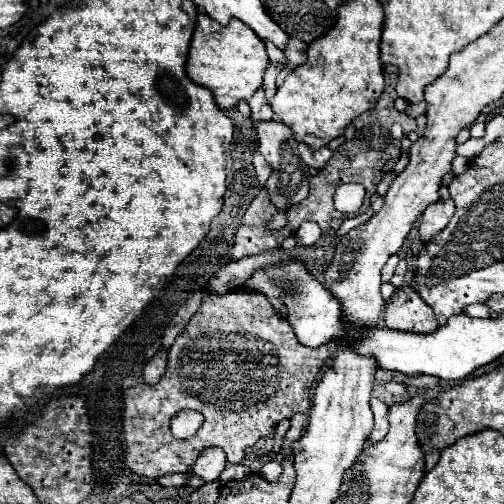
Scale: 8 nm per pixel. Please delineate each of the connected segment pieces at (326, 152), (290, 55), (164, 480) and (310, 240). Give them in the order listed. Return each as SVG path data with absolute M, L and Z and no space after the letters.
M300 143L298 145L298 151L300 151L300 157L314 169L322 169L326 165L326 161L332 157L332 151L328 147L322 147L322 149L310 149L306 143Z
M290 39L284 47L284 57L292 67L298 67L300 63L306 63L306 43L300 39Z
M174 473L174 475L166 475L166 477L160 477L158 483L162 487L184 487L186 481L190 479L192 473Z
M308 221L308 223L302 223L300 229L296 231L296 239L302 243L302 245L314 245L318 239L320 239L322 231L316 223Z

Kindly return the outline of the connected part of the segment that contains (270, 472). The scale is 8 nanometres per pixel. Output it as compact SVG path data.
M274 459L264 463L262 469L260 469L260 477L264 477L266 481L276 481L280 475L282 475L282 465L278 461L274 461Z

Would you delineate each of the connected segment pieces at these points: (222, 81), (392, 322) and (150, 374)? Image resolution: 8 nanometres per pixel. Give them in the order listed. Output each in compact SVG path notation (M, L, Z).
M206 13L198 15L196 39L192 39L190 43L186 73L196 85L212 91L220 109L226 111L238 101L248 101L262 85L268 63L270 61L264 49L264 41L250 27L244 27L244 23L240 23L238 19L230 19L228 25L220 25L208 19Z
M414 285L396 289L384 307L384 323L388 329L408 333L432 333L438 327L432 309L420 299Z
M160 349L144 367L144 381L146 383L154 383L156 379L160 379L160 375L164 375L166 371L166 361L168 361L168 351Z

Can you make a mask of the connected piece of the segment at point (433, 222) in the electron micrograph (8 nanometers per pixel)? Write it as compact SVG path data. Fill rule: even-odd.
M440 187L440 199L436 203L432 203L420 217L422 243L428 243L430 239L434 239L434 235L438 235L448 225L452 215L454 215L452 197L448 195L446 187Z

